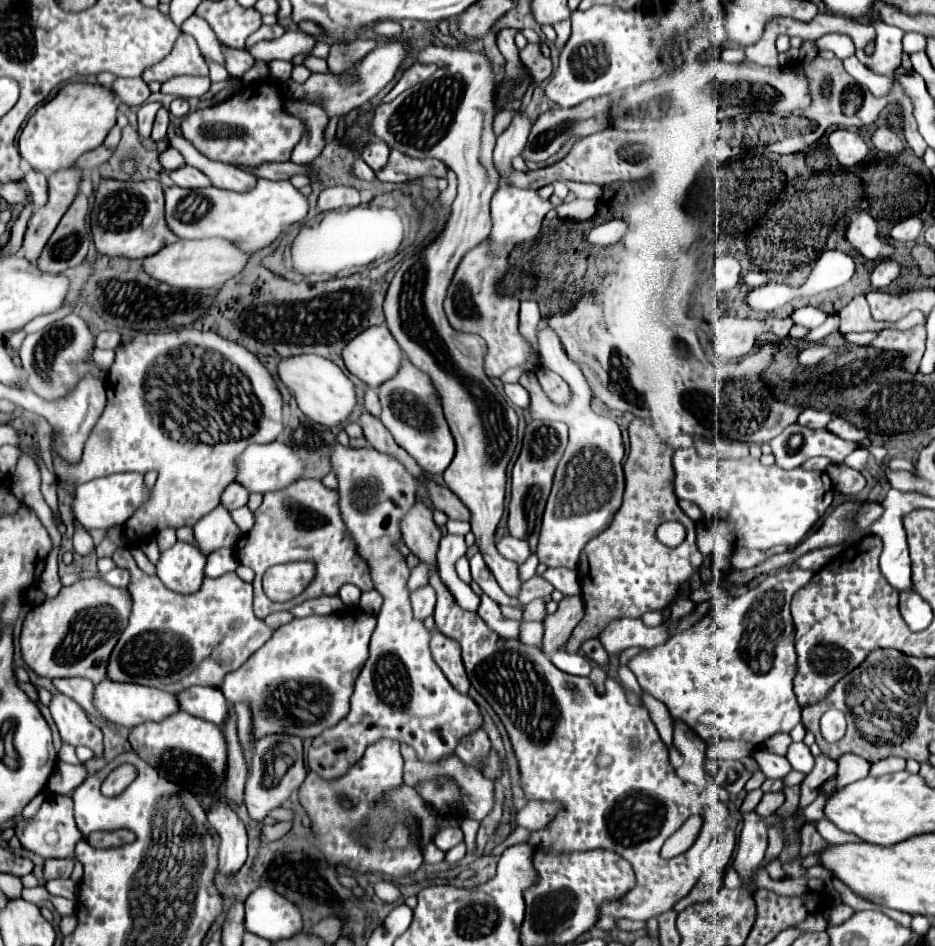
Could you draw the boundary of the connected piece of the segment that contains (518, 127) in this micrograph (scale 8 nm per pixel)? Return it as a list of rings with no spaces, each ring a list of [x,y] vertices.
[[[518,113],[512,125],[502,135],[498,135],[494,149],[494,163],[504,179],[508,179],[514,171],[512,159],[522,157],[524,145],[528,145],[528,133],[530,133],[530,123],[524,113]]]

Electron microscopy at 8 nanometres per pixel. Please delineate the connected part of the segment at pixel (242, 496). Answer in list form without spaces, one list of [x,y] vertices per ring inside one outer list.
[[[230,483],[222,493],[222,505],[228,507],[230,511],[244,507],[248,503],[248,495],[250,495],[248,489],[244,489],[240,483]]]

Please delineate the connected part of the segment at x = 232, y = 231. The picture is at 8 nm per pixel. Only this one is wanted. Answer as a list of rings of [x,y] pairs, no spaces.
[[[258,179],[256,187],[246,193],[224,191],[218,187],[206,189],[180,189],[170,187],[164,191],[166,195],[166,223],[180,239],[206,239],[206,237],[222,237],[240,245],[250,253],[260,251],[274,241],[278,241],[288,225],[302,223],[308,215],[310,203],[308,197],[300,193],[290,181],[270,181]]]

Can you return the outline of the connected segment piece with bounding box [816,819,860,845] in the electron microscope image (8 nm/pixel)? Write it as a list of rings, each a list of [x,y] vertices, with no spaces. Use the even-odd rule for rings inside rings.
[[[820,819],[816,821],[818,833],[828,841],[828,843],[836,843],[836,845],[844,845],[844,843],[858,843],[858,837],[852,837],[852,833],[844,833],[842,829],[836,829],[836,825],[832,825],[828,819]]]

